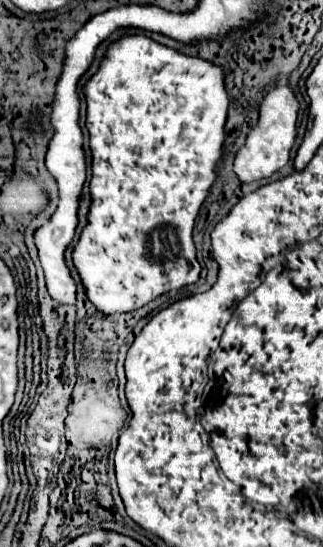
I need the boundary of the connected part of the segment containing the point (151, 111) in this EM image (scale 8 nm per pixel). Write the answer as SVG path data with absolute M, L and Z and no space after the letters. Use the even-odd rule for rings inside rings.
M123 36L119 42L111 44L107 50L105 60L101 62L97 74L85 84L85 98L87 98L87 130L91 136L91 150L93 150L93 166L91 166L91 212L89 212L89 224L83 228L81 238L75 246L73 252L73 264L79 270L79 276L87 288L89 300L95 304L95 308L103 314L115 314L115 312L131 312L147 302L155 300L157 296L169 292L169 290L179 290L187 284L195 284L199 280L201 266L197 262L197 252L193 244L193 222L199 214L199 208L203 200L209 194L209 188L215 180L215 166L221 158L221 146L225 140L225 122L227 122L227 108L229 108L229 98L225 92L223 84L223 68L221 66L211 66L205 60L199 58L189 58L173 48L161 46L153 42L147 36Z

